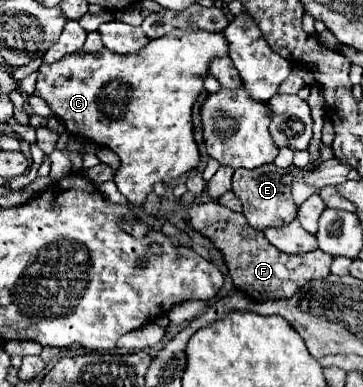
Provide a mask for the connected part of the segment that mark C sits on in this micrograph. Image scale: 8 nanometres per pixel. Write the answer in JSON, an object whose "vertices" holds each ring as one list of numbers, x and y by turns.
{"vertices":[[173,29,169,35,149,41,149,45,143,47,139,55,119,55,103,47,93,55,73,53,57,63,41,65,35,95,51,107,51,111,63,121,71,135,93,139,95,143,109,147,121,159,113,181,131,205,141,207,153,189,153,183,169,183,171,179,197,167,199,149,193,141,191,109,203,89,209,61,221,55,225,57,227,49,229,47,223,39,223,33]]}

